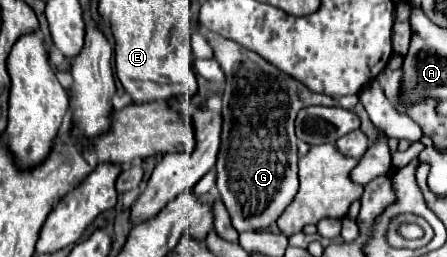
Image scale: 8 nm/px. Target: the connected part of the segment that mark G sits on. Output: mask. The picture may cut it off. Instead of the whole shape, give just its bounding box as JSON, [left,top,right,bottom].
[196,23,336,233]

